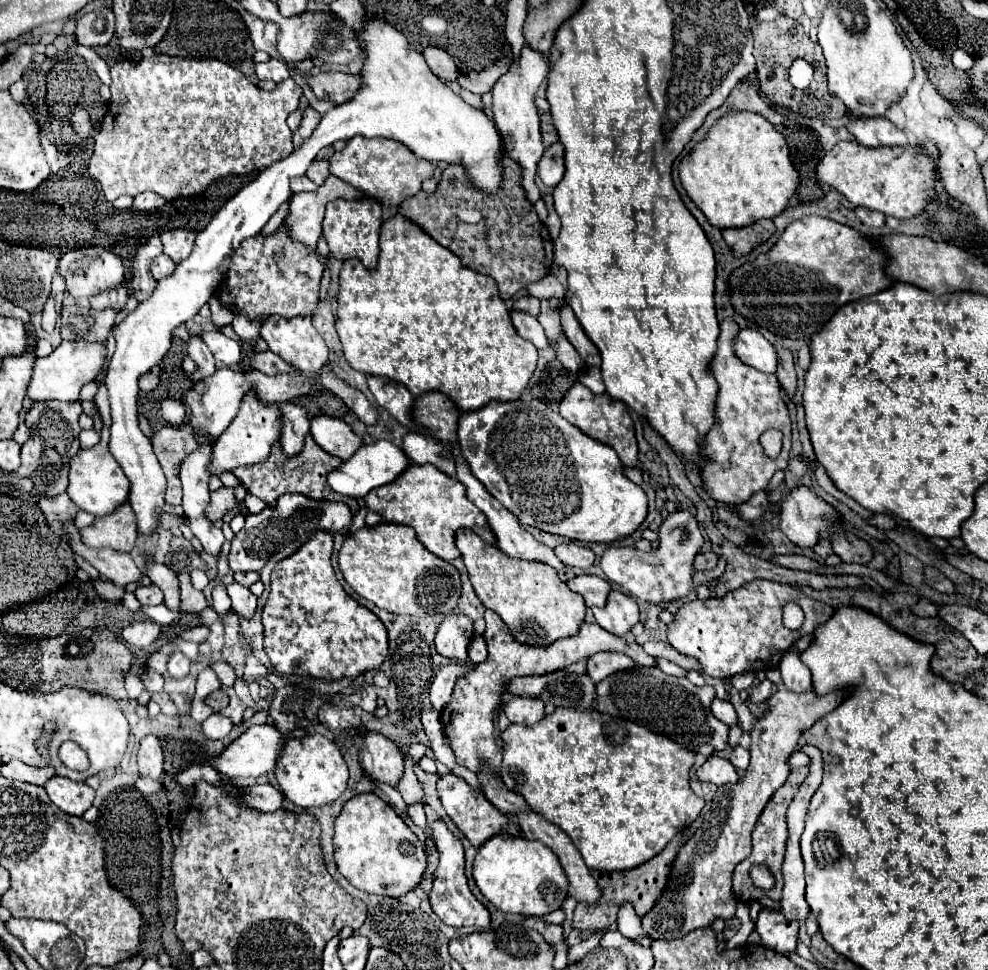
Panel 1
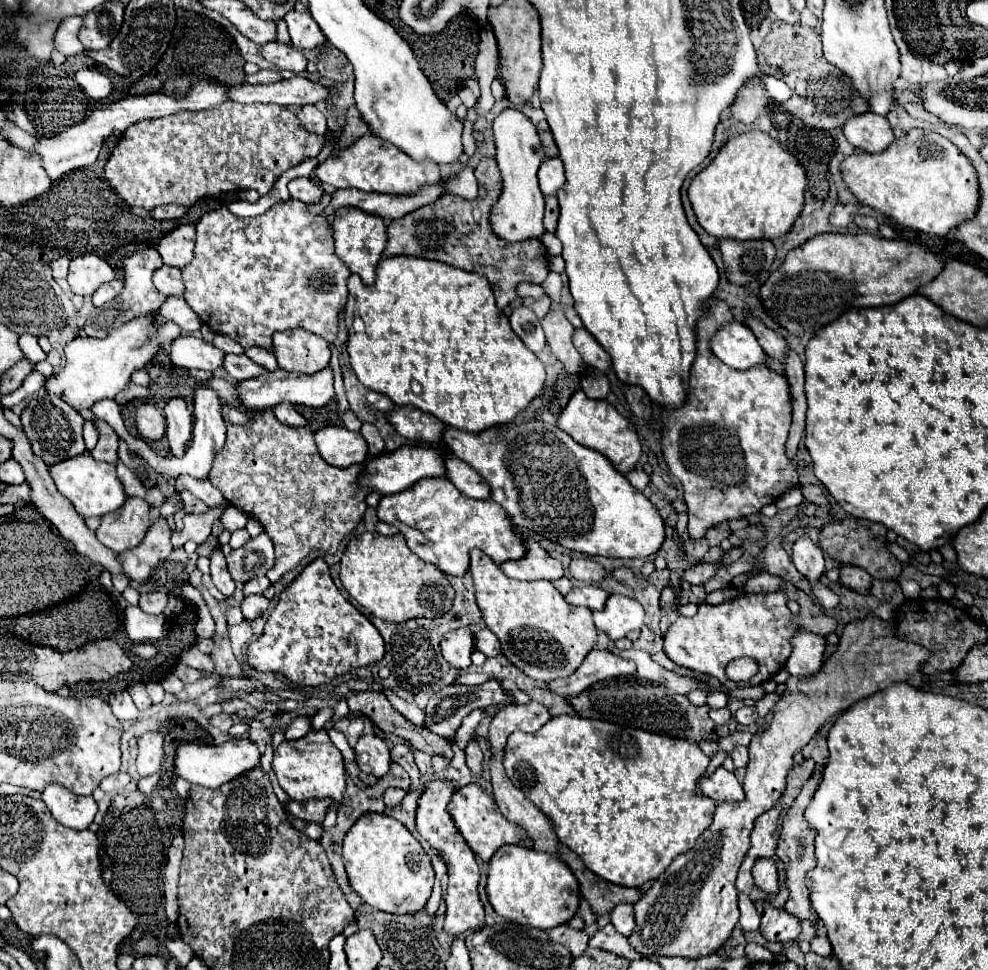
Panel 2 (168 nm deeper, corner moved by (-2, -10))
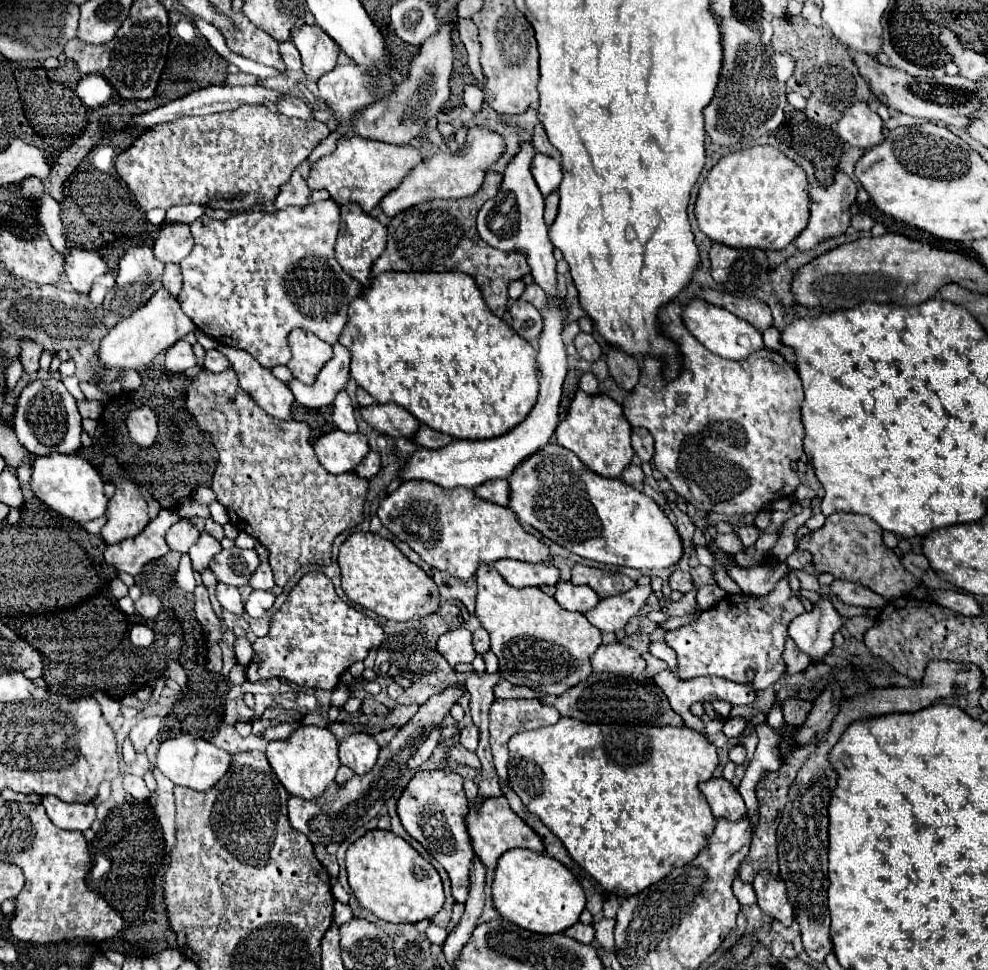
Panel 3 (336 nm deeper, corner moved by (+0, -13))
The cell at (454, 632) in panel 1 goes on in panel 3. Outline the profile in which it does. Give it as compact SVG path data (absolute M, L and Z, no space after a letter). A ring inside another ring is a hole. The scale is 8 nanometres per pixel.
M461 628L461 630L449 630L437 640L437 652L451 664L459 662L473 662L477 656L473 644L471 644L471 632Z

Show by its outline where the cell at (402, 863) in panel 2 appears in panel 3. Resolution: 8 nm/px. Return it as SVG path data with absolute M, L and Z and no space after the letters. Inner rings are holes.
M369 830L347 850L349 886L359 904L387 922L431 920L445 904L445 894L437 870L419 852L393 832Z

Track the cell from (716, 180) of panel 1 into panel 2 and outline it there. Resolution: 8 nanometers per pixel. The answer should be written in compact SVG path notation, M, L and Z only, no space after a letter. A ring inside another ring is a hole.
M747 131L733 139L729 139L717 153L717 157L699 171L687 189L693 211L697 215L699 225L717 239L777 239L785 235L797 215L803 209L803 195L805 195L805 169L799 165L799 161L785 149L781 149L779 141L763 131Z

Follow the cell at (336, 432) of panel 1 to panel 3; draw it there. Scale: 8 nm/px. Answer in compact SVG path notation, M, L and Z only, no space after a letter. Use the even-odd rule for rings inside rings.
M333 430L329 434L323 434L315 442L315 452L327 472L343 474L355 470L355 466L369 452L369 444L359 432L347 434L341 430Z

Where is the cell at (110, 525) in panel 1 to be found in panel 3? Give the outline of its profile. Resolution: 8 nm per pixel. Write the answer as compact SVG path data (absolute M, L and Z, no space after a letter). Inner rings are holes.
M115 478L115 494L107 506L107 524L101 536L107 544L117 544L121 540L137 536L149 522L147 502L139 492L139 486L129 478Z

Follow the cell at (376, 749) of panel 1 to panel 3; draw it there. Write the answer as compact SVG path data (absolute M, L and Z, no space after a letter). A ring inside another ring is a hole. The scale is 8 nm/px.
M359 732L339 742L339 760L355 774L367 774L377 762L379 746L373 736Z

